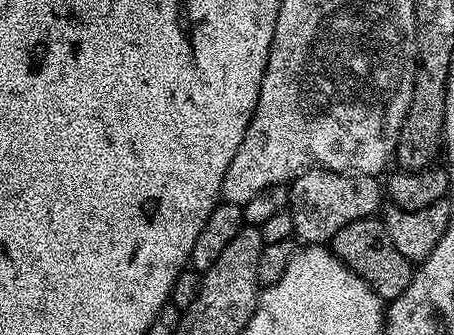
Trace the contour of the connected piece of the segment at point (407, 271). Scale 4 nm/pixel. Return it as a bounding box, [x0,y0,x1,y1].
[331,216,415,303]

